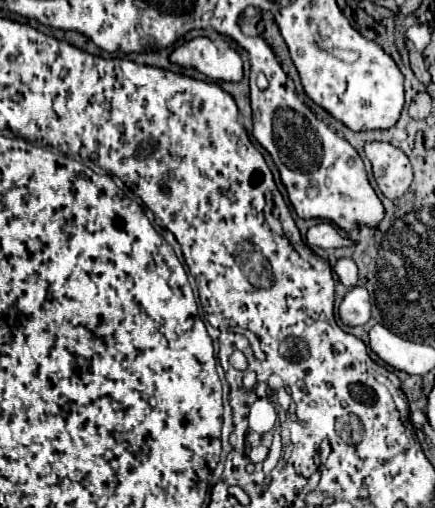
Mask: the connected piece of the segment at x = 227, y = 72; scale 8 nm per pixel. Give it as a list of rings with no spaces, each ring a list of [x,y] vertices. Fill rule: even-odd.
[[[197,37],[189,43],[175,47],[169,56],[172,63],[191,67],[217,81],[239,83],[243,79],[243,63],[237,51],[217,45],[207,37]]]

